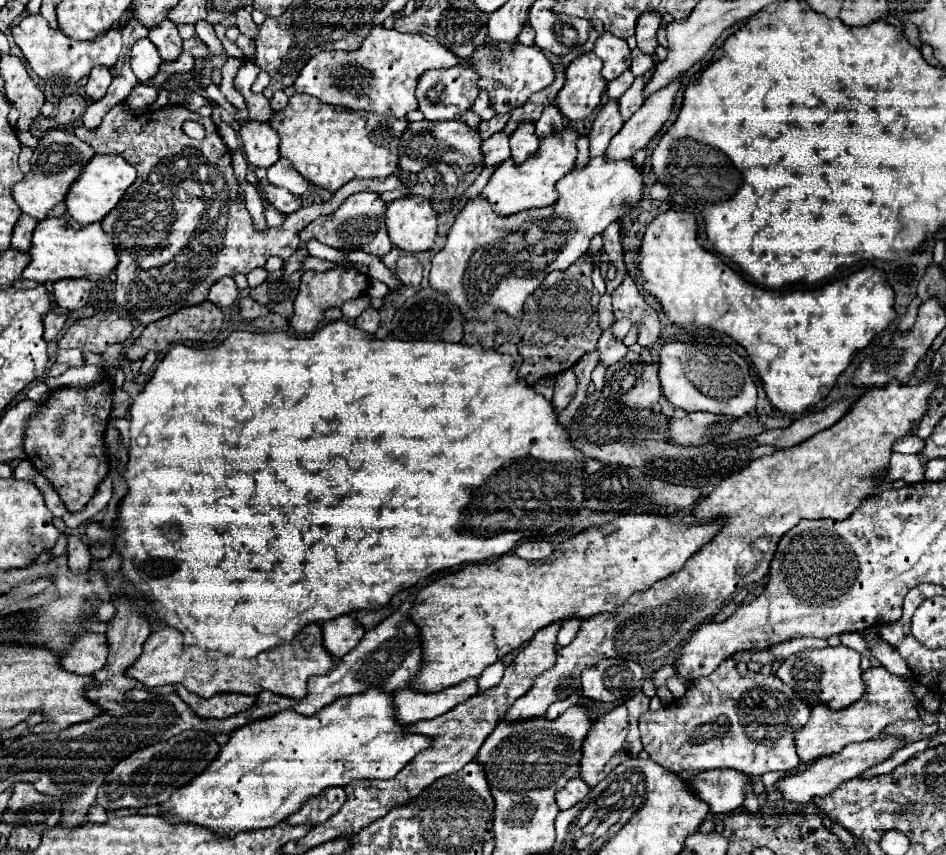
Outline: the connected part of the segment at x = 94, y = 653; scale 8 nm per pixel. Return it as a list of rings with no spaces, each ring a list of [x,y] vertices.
[[[80,634],[60,656],[60,666],[74,674],[94,674],[104,666],[106,656],[108,644],[104,634]]]

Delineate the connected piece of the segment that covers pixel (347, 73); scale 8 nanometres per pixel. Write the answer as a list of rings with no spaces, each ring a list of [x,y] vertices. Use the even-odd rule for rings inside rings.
[[[374,26],[370,30],[368,38],[364,40],[362,48],[352,54],[320,52],[320,54],[312,56],[308,60],[308,64],[300,70],[294,86],[296,86],[296,92],[310,94],[326,104],[332,104],[332,106],[404,118],[408,112],[418,108],[416,84],[418,84],[420,76],[430,68],[450,68],[450,66],[456,66],[458,62],[460,62],[460,58],[456,54],[452,54],[448,48],[444,48],[442,44],[438,44],[434,38],[430,38],[426,34],[402,34],[396,30],[388,30],[384,26]]]

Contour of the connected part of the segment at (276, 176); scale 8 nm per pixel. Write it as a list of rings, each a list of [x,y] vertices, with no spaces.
[[[280,158],[280,162],[276,162],[274,166],[268,168],[268,180],[270,180],[270,184],[282,186],[296,196],[302,196],[310,186],[308,180],[304,176],[300,176],[286,158]]]

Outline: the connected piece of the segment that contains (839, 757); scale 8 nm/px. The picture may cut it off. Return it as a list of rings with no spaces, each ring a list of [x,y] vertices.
[[[874,738],[874,740],[868,740],[868,742],[848,744],[848,746],[844,746],[844,750],[840,750],[836,754],[830,754],[828,758],[818,758],[804,772],[796,772],[796,774],[792,774],[788,778],[780,778],[776,782],[776,790],[788,802],[806,804],[806,802],[810,802],[816,796],[826,796],[828,792],[836,790],[836,786],[840,786],[842,782],[860,776],[864,770],[888,760],[896,752],[898,744],[900,744],[900,738],[882,738],[882,740]]]

